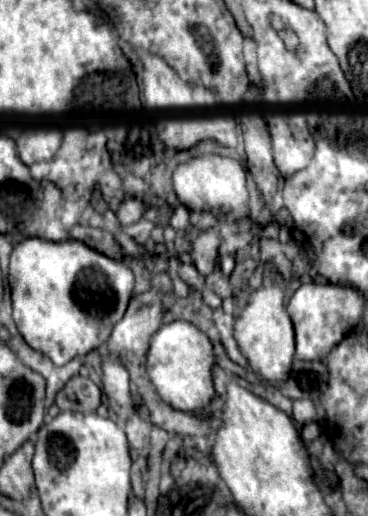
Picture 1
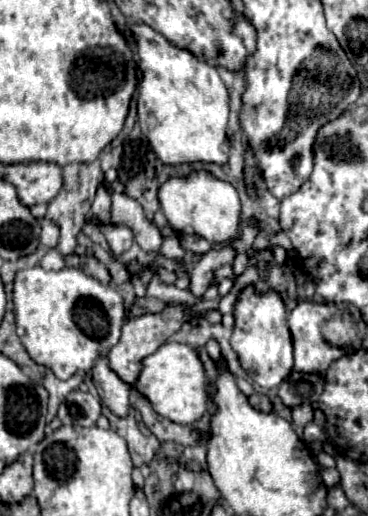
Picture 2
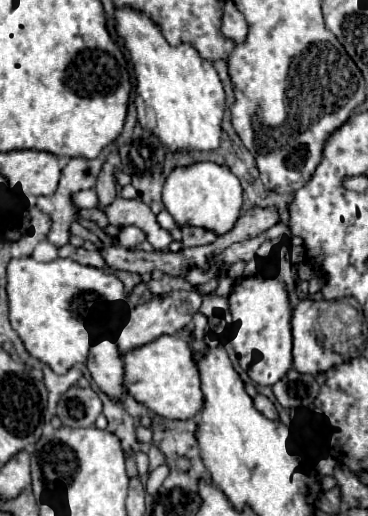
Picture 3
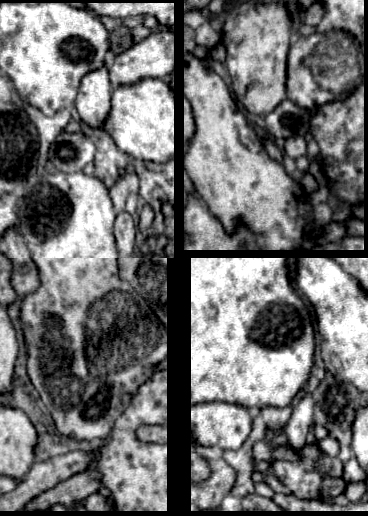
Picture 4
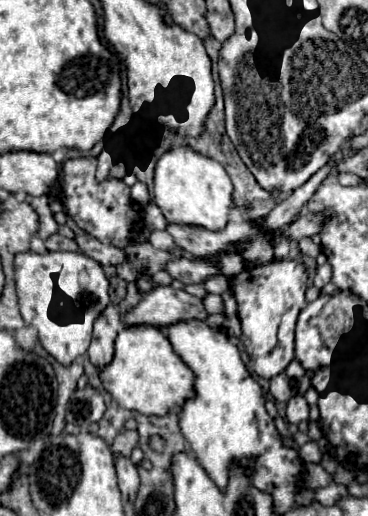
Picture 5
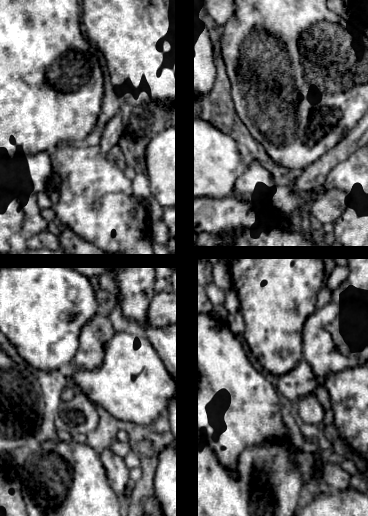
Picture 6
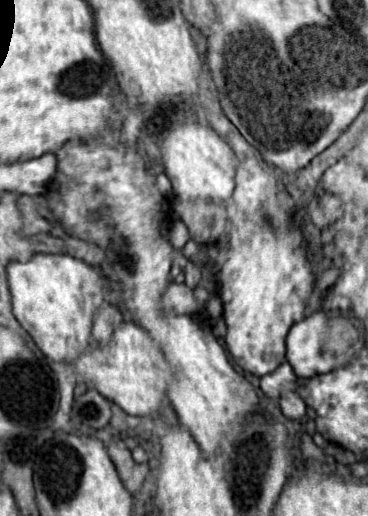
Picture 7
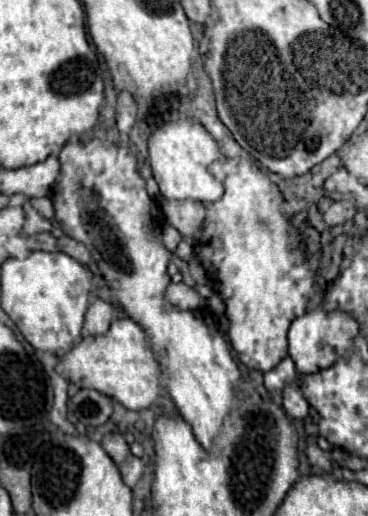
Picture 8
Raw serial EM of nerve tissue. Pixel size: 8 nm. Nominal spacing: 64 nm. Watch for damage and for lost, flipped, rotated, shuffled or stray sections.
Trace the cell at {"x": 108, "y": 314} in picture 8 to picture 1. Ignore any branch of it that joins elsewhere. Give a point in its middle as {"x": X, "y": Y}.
{"x": 116, "y": 379}

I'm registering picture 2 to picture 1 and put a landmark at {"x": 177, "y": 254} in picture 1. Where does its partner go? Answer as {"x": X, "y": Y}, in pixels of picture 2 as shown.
{"x": 169, "y": 280}

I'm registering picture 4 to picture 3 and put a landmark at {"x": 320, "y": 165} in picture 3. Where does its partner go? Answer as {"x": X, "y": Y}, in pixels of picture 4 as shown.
{"x": 119, "y": 418}

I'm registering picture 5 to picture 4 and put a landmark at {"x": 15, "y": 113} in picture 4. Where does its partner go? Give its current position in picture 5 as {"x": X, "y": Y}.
{"x": 37, "y": 369}

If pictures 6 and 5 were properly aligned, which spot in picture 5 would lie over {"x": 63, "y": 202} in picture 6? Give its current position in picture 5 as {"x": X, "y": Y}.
{"x": 68, "y": 203}

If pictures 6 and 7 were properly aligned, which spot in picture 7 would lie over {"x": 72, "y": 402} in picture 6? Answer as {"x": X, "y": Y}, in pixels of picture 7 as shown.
{"x": 85, "y": 395}

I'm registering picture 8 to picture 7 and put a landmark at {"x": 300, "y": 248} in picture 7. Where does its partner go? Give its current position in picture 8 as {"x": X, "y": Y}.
{"x": 299, "y": 248}

